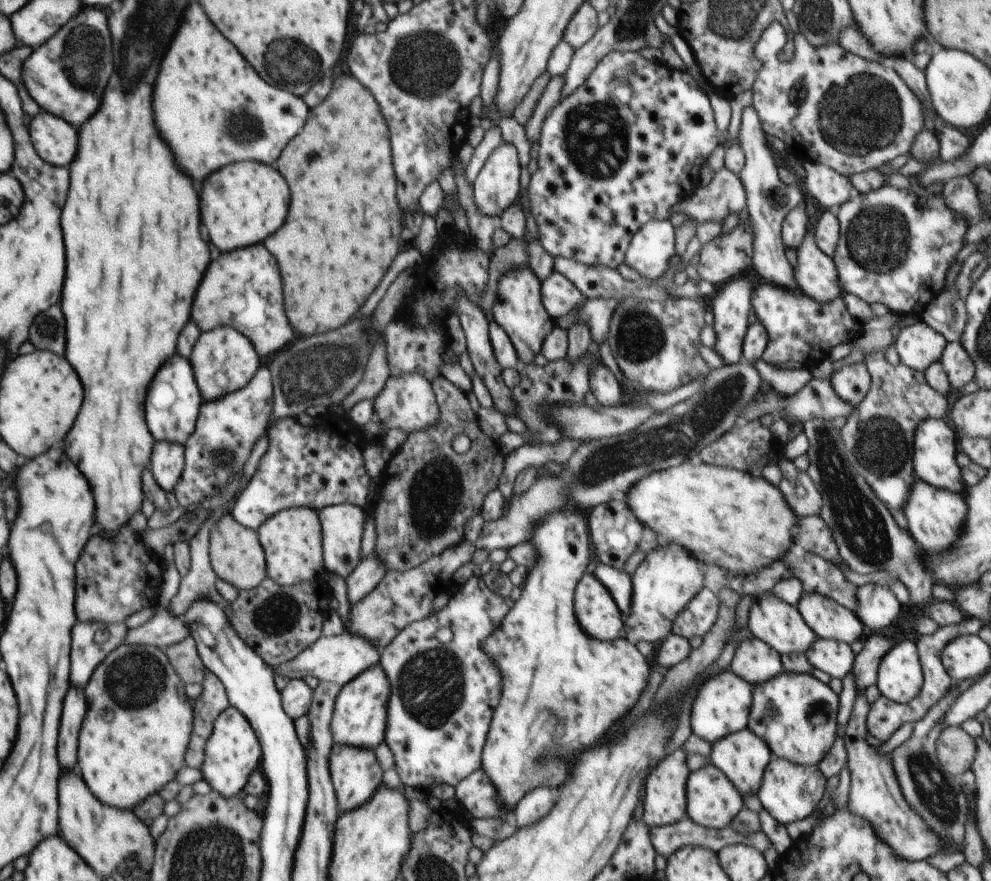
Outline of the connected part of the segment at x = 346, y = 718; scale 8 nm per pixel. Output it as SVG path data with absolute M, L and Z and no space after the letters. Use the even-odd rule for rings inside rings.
M380 663L366 669L347 682L337 694L331 731L335 743L353 747L375 749L385 740L387 704L391 686Z

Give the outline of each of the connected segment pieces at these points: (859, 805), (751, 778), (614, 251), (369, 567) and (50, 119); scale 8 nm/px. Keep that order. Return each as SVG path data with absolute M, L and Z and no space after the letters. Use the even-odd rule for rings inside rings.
M858 694L846 724L843 739L849 760L847 765L851 774L851 789L845 808L853 815L860 815L861 819L866 819L872 824L877 835L888 843L893 854L901 856L901 859L921 861L938 852L950 851L953 842L930 828L930 825L910 808L901 791L890 755L879 754L878 749L866 741L869 733L867 716L870 708L871 704L866 697Z
M746 727L713 743L709 758L710 762L730 779L743 797L744 794L757 794L765 768L772 756L770 747L764 740Z
M639 51L609 52L590 73L590 76L574 92L562 99L548 114L541 128L536 158L538 170L531 176L527 188L530 197L531 213L539 228L541 245L553 257L574 259L590 266L605 266L617 269L624 263L624 257L632 237L638 229L650 221L670 220L672 206L693 195L700 188L700 169L707 162L708 156L720 143L720 132L715 123L715 116L709 95L699 88L696 79L686 70L676 70L663 61L648 60Z
M373 552L363 558L346 578L351 606L374 590L387 572L385 564L376 553Z
M42 111L35 117L31 118L31 135L35 141L35 148L40 148L40 156L44 156L44 160L52 160L52 164L60 164L60 166L68 166L78 150L78 132L64 122L58 116Z

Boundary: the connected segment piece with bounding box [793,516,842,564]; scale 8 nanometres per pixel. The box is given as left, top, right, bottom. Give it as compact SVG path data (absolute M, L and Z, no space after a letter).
M821 516L804 517L800 519L800 524L797 520L796 530L794 530L793 537L796 544L800 544L806 552L814 552L818 556L822 556L824 560L830 560L834 564L842 564L840 554L836 554L836 542L834 537L824 522Z

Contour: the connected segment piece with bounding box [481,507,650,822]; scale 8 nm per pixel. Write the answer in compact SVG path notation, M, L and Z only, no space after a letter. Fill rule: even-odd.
M572 507L556 511L535 527L529 543L537 550L538 564L528 570L521 585L521 597L503 618L502 628L489 635L481 646L499 666L504 690L500 706L493 712L481 754L481 767L493 780L497 795L501 798L503 807L507 808L505 820L509 822L514 822L514 806L527 792L540 786L556 788L566 780L568 764L562 758L574 756L580 750L590 748L592 744L600 744L604 734L640 700L650 680L650 662L639 653L635 644L624 636L613 641L593 639L580 628L576 620L573 596L578 581L590 564L589 532L580 512Z

